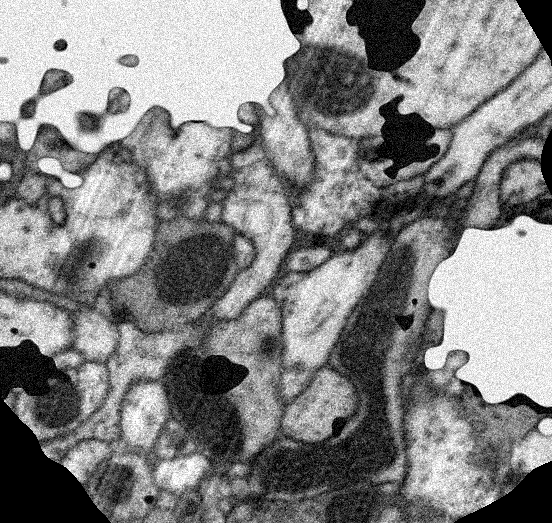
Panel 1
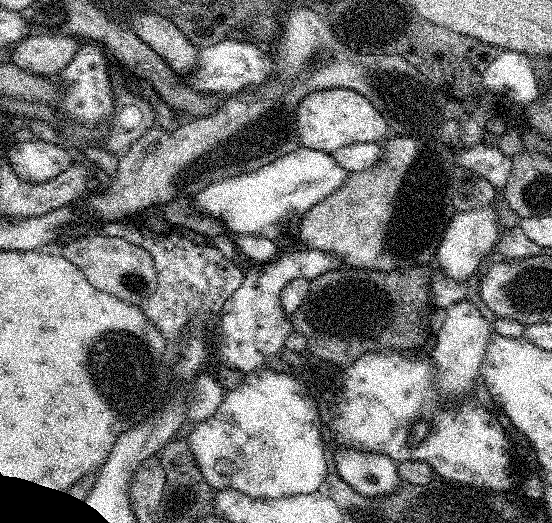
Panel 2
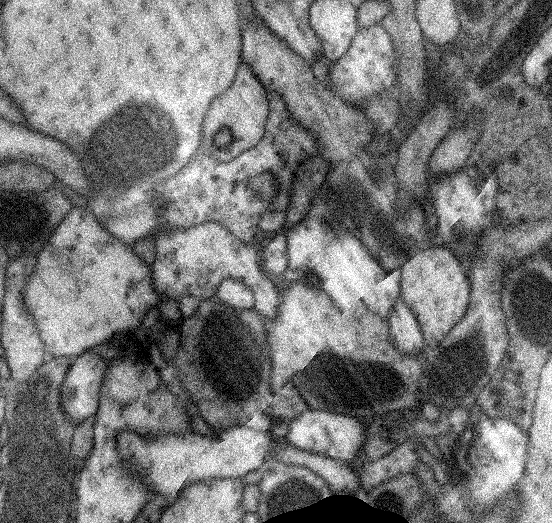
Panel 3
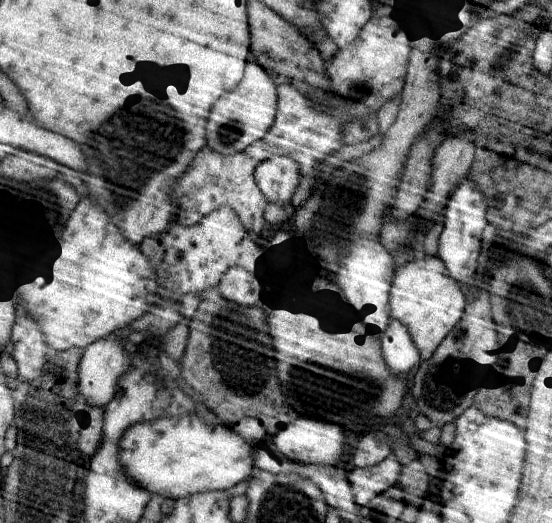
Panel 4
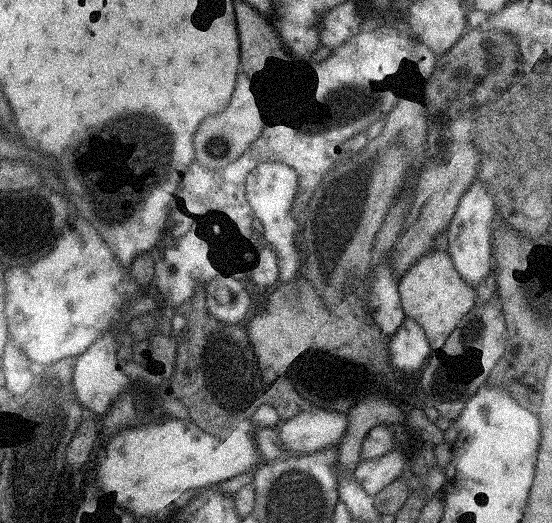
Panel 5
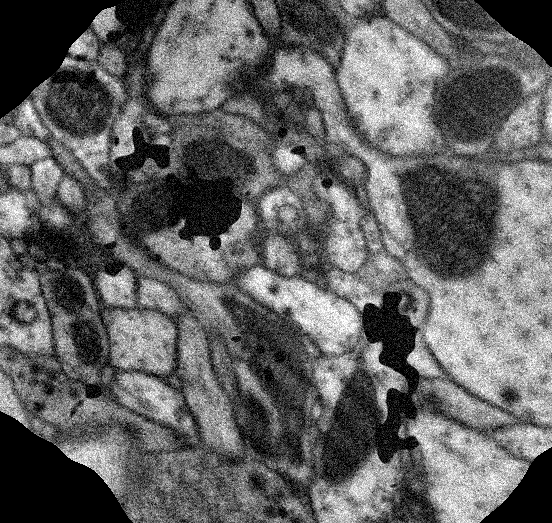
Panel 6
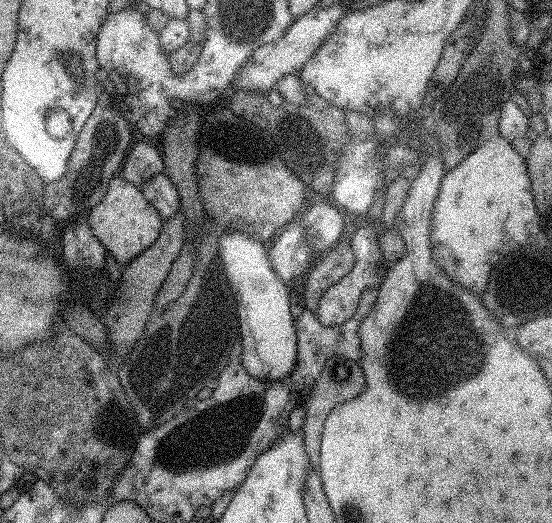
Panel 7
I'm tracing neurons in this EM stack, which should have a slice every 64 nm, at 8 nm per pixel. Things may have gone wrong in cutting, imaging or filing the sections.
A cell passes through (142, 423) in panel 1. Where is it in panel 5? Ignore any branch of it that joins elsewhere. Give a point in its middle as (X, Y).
(300, 436)

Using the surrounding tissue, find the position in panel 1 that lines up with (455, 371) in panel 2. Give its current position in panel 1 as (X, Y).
(68, 290)

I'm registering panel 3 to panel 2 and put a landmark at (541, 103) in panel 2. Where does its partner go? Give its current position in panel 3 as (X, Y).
(482, 489)

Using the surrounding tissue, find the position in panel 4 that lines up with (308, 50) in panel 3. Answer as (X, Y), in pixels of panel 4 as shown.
(316, 41)

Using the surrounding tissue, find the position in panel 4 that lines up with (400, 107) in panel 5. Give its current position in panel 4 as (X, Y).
(410, 95)

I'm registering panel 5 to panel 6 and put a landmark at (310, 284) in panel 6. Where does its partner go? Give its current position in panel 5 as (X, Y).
(261, 233)

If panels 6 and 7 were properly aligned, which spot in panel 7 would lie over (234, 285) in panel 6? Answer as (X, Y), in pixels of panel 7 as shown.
(230, 250)

